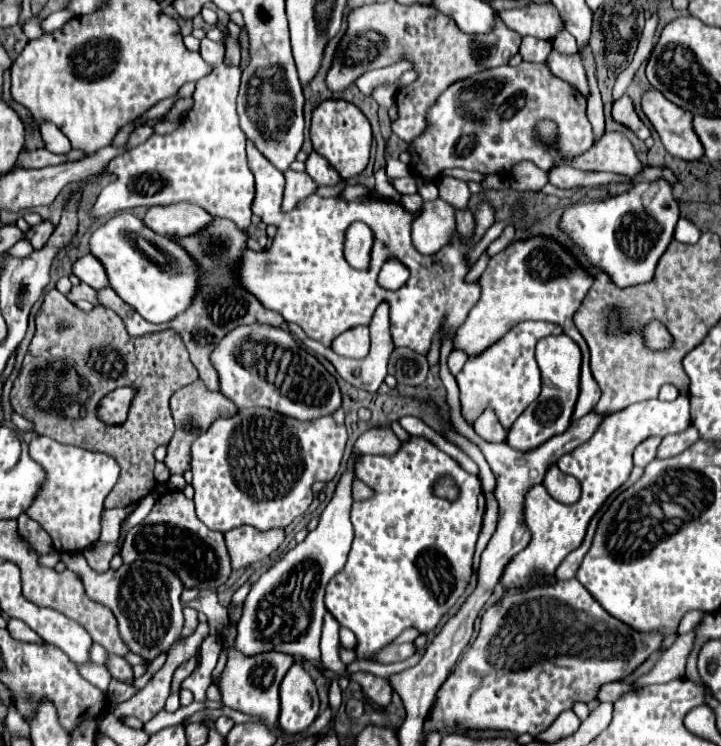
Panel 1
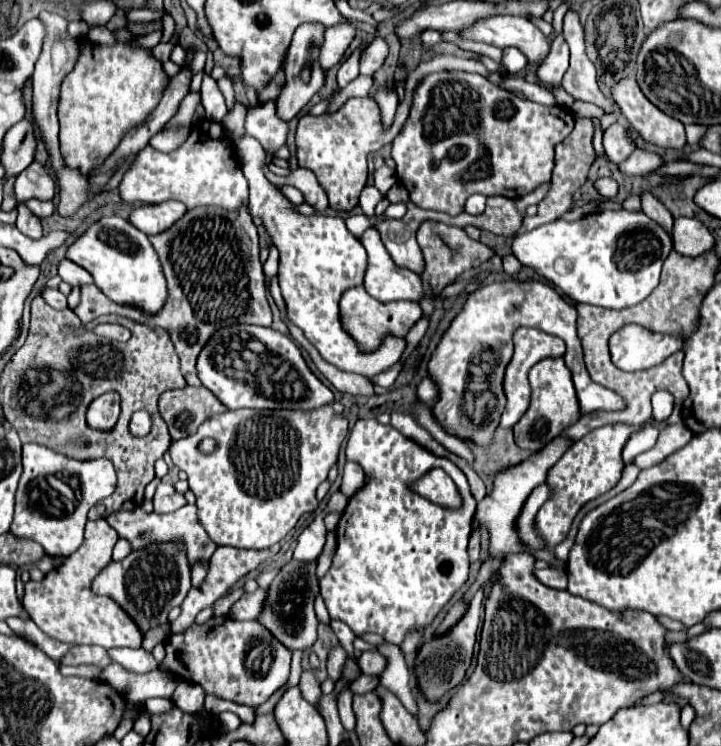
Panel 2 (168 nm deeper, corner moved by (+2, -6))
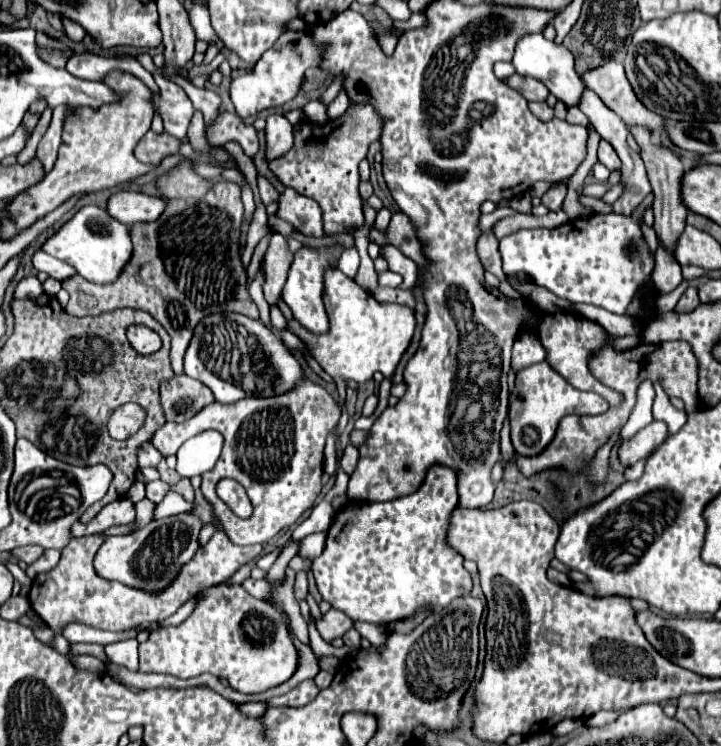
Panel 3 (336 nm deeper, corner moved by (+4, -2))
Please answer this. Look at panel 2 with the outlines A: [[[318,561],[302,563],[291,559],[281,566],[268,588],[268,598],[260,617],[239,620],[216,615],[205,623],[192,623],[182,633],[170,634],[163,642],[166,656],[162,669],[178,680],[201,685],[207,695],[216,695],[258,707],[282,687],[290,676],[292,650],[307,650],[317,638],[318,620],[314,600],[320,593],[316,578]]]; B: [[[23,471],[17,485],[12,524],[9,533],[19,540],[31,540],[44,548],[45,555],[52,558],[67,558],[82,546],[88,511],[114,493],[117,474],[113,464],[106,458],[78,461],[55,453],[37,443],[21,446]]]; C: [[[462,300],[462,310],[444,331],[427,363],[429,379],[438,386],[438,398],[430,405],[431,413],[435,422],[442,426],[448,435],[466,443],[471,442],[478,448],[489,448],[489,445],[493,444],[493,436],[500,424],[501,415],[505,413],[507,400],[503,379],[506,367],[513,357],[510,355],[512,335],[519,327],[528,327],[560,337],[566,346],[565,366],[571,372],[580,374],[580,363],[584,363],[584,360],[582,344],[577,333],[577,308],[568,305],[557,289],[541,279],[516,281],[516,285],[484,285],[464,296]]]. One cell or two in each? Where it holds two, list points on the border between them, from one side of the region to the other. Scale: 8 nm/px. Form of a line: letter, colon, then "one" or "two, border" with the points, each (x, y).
A: two, border (257, 617), (274, 635), (291, 650)
B: one
C: one

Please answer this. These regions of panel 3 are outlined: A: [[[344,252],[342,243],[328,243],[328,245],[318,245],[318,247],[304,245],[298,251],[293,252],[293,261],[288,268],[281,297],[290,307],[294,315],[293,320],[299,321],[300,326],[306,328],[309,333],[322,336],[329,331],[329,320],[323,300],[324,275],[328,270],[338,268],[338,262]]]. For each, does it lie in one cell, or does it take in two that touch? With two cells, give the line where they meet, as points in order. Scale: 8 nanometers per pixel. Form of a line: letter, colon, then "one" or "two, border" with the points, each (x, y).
A: one

